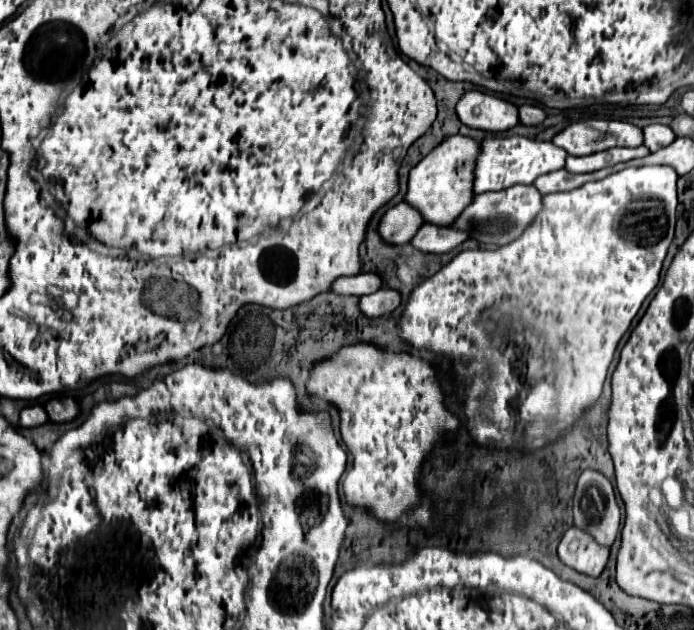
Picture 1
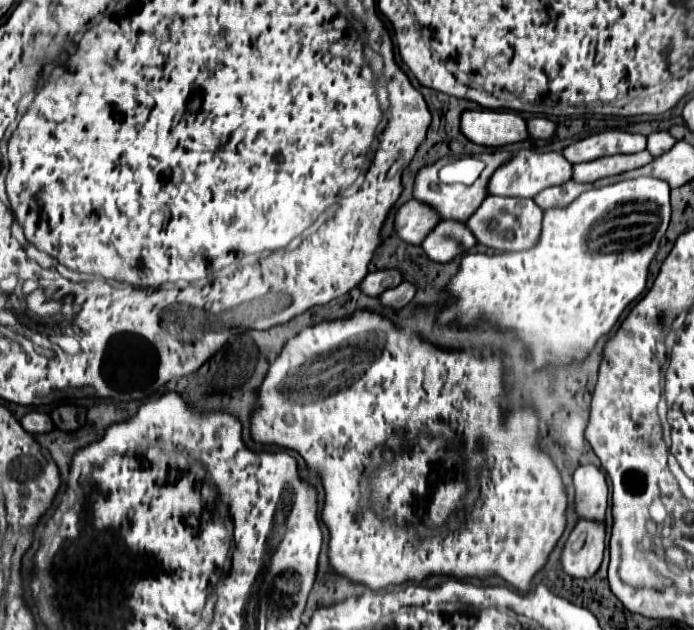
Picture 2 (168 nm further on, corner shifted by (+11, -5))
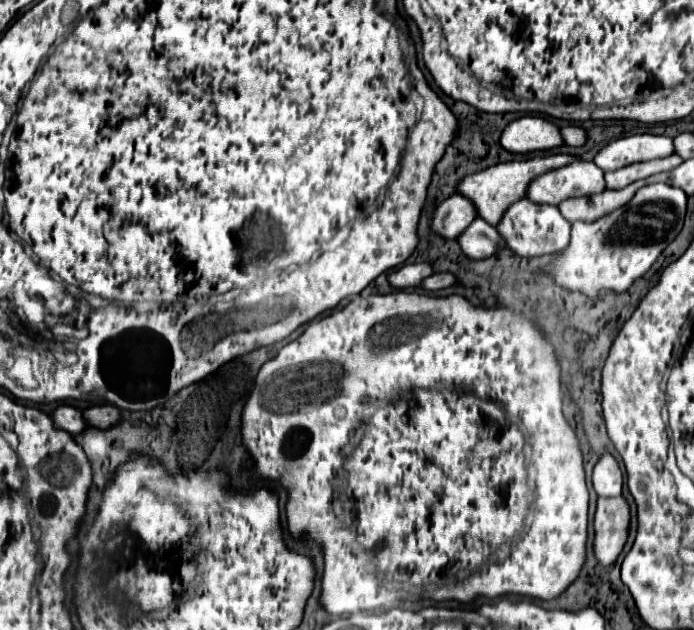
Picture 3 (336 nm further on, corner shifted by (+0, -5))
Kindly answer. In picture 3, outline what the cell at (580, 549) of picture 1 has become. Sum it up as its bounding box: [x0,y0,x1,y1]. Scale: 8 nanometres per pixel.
[594,496,630,566]

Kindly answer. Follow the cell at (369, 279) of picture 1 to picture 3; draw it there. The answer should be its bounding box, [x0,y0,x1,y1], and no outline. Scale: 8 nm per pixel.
[388,264,432,290]

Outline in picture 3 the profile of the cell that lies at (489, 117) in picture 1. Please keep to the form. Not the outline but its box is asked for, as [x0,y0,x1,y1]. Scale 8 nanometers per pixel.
[500,116,564,154]

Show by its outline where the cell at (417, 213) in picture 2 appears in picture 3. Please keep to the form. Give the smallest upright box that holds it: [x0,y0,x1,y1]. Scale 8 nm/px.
[430,194,476,240]

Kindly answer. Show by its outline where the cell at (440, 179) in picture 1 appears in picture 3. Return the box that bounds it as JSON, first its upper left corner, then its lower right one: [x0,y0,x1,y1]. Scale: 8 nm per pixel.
[456,154,574,224]

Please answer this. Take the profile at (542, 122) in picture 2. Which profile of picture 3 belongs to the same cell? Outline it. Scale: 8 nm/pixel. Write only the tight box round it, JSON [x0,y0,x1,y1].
[560,124,586,146]

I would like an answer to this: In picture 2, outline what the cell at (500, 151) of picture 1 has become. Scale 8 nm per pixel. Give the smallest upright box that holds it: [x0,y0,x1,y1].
[489,150,573,198]

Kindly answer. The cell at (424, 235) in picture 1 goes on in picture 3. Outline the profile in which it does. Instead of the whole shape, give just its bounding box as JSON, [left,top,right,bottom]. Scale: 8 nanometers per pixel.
[458,218,504,260]

